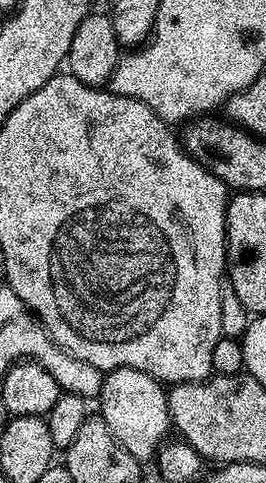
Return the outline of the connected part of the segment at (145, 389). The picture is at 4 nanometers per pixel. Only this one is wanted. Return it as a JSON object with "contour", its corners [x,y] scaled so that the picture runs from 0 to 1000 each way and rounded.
{"contour":[[[466,760],[398,770],[372,807],[365,841],[368,857],[383,859],[395,880],[410,880],[410,896],[425,896],[432,911],[526,954],[579,952],[598,928],[639,903],[628,899],[647,899],[628,810],[617,795],[560,781],[560,772]]]}

